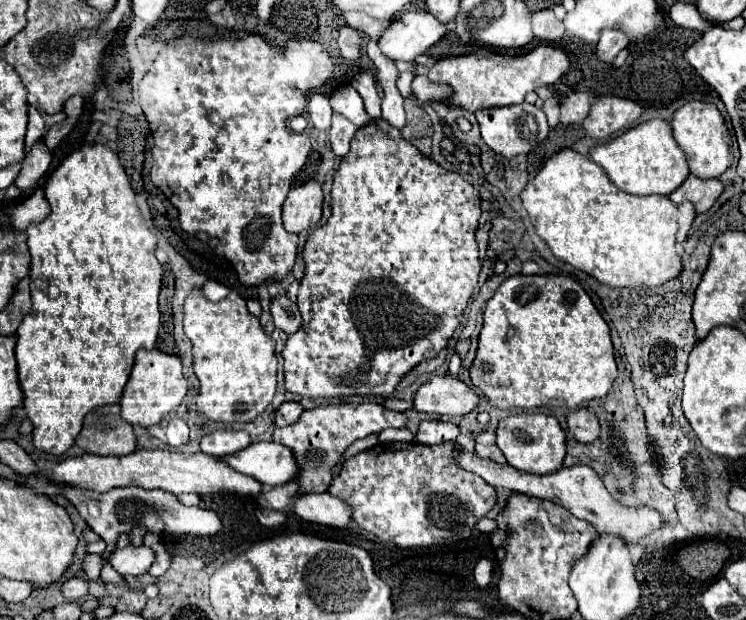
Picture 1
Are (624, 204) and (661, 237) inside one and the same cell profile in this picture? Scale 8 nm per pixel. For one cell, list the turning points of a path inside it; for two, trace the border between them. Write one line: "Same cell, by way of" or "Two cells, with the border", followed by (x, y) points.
Same cell, by way of (650, 241)

